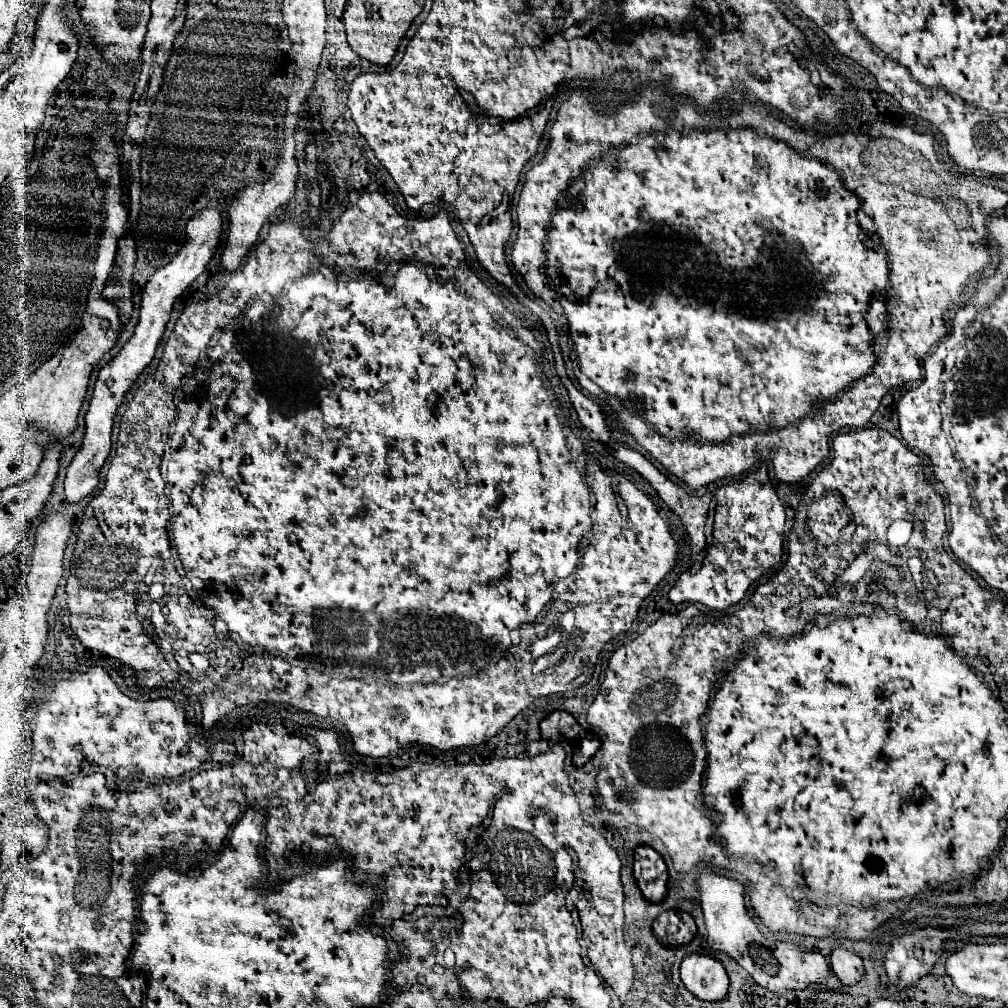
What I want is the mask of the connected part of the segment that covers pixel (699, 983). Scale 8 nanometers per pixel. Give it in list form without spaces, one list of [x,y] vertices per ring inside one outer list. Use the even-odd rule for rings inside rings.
[[[689,954],[681,964],[681,980],[685,988],[703,1002],[719,1002],[729,988],[729,976],[723,964],[711,956]]]

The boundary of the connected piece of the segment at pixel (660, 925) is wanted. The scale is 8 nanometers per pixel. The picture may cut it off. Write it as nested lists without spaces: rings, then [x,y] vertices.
[[[667,910],[653,924],[653,932],[663,946],[677,948],[677,946],[685,946],[693,940],[697,926],[687,912]]]

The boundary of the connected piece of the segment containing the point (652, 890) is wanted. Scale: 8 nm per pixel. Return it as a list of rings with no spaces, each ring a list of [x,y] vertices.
[[[649,846],[635,850],[635,880],[647,902],[661,902],[667,894],[667,866]]]

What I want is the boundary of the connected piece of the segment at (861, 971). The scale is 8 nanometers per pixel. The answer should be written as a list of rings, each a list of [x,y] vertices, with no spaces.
[[[835,948],[833,954],[829,956],[829,964],[831,964],[833,974],[845,986],[855,986],[865,976],[865,966],[863,966],[861,958],[857,954],[853,954],[853,952]]]

